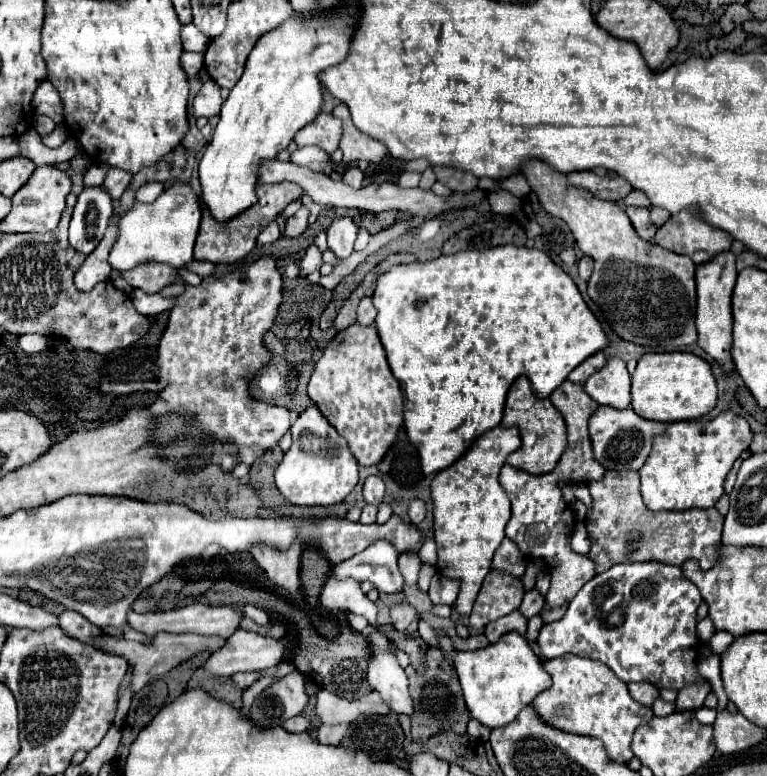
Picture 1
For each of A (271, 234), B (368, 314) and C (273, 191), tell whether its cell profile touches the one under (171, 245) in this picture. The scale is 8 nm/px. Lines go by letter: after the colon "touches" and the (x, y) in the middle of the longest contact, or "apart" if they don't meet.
A: apart
B: apart
C: touches (198, 230)

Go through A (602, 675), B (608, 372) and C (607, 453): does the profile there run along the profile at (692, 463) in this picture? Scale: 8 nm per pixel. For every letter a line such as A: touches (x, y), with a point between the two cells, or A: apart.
A: apart
B: apart
C: touches (652, 444)

